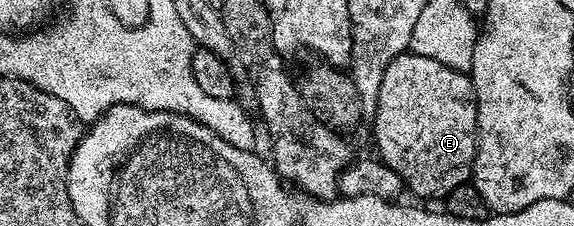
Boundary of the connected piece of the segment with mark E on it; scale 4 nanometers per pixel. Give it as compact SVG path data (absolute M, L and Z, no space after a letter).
M407 51L402 56L397 56L387 66L383 74L383 82L379 86L379 102L376 112L372 113L373 120L373 140L377 143L376 155L385 166L390 167L395 174L401 176L404 187L415 195L422 196L425 200L444 201L446 196L451 194L459 186L470 183L473 174L473 163L477 157L477 99L473 93L472 79L464 71L443 66L443 62L435 62L435 58L423 58L419 54Z

